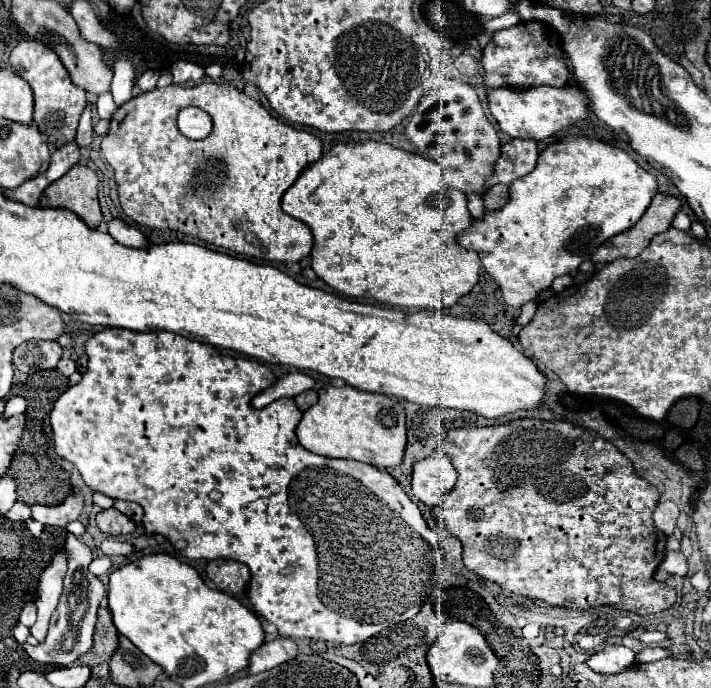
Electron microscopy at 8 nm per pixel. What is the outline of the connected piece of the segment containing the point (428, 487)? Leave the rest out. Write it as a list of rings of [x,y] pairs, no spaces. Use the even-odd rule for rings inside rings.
[[[441,451],[431,453],[413,465],[413,495],[427,507],[439,505],[443,495],[447,495],[457,481],[457,471],[453,469],[449,457]]]

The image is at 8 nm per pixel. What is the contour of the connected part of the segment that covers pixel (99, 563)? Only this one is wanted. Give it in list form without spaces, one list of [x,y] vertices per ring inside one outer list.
[[[105,555],[95,557],[95,559],[93,559],[93,563],[89,565],[89,572],[93,573],[93,575],[97,575],[97,577],[101,577],[101,575],[109,573],[109,569],[111,569],[111,559],[109,559],[109,557],[105,557]]]

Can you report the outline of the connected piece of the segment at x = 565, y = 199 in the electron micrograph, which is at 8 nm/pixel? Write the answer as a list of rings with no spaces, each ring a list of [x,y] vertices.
[[[563,137],[539,153],[537,165],[529,175],[511,183],[511,201],[497,213],[485,211],[485,217],[473,221],[473,227],[459,237],[459,243],[481,257],[483,269],[501,287],[505,303],[521,307],[549,289],[555,277],[591,259],[607,239],[633,227],[657,193],[657,179],[621,147],[613,147],[597,137]]]

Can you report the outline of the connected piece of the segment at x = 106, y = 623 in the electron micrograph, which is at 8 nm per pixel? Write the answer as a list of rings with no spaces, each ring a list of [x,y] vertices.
[[[99,607],[93,647],[79,657],[79,663],[85,663],[87,667],[95,667],[99,663],[109,661],[115,649],[117,649],[117,629],[111,621],[111,613],[107,607]]]

